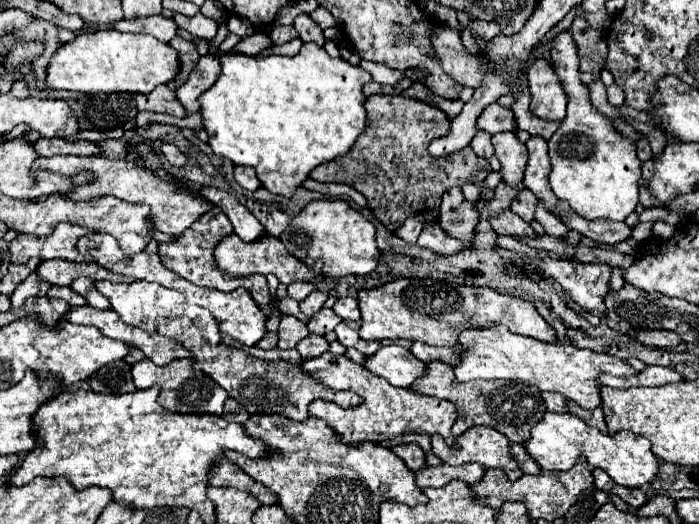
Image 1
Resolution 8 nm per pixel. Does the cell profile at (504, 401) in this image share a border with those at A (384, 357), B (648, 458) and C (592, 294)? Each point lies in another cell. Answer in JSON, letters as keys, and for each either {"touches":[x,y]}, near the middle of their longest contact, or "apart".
{"A":{"touches":[420,377]},"B":{"touches":[533,426]},"C":"apart"}

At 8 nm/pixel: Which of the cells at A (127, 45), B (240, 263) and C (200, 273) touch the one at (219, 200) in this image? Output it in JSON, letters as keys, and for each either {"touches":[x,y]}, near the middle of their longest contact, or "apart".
{"A":"apart","B":{"touches":[246,241]},"C":{"touches":[226,216]}}

